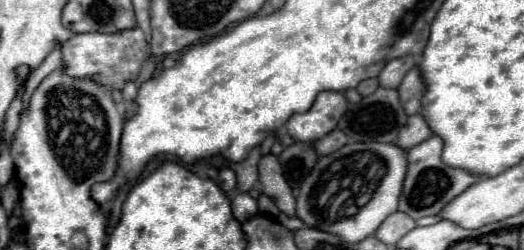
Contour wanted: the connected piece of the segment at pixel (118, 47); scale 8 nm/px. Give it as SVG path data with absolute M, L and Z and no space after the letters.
M131 29L123 33L103 35L103 33L81 33L73 35L61 45L63 71L77 79L93 79L107 89L123 89L127 81L135 81L143 61L149 57L149 47L143 37L143 31Z

